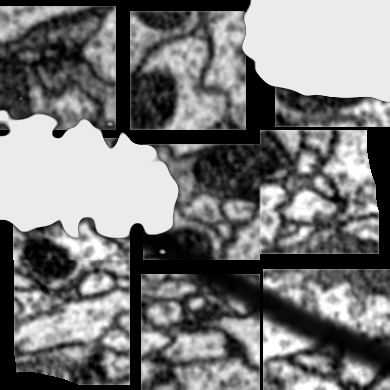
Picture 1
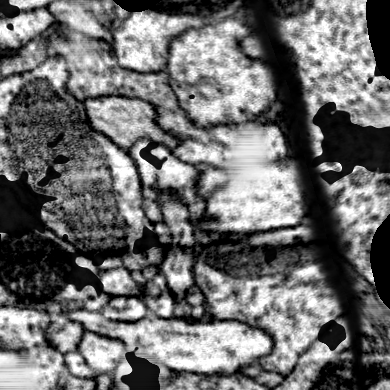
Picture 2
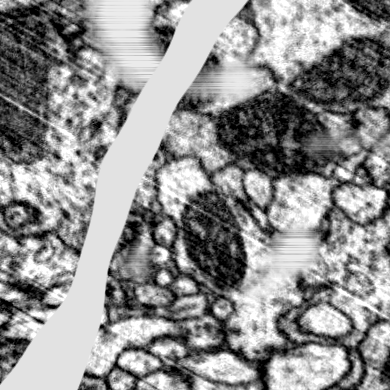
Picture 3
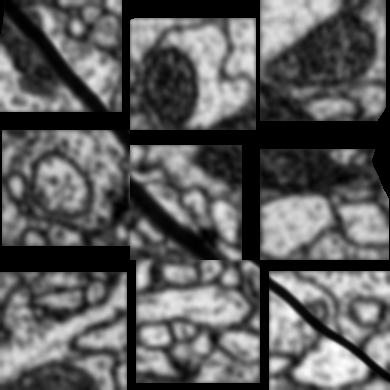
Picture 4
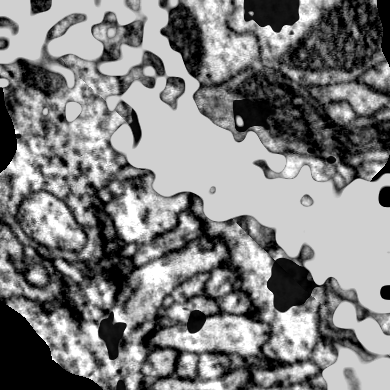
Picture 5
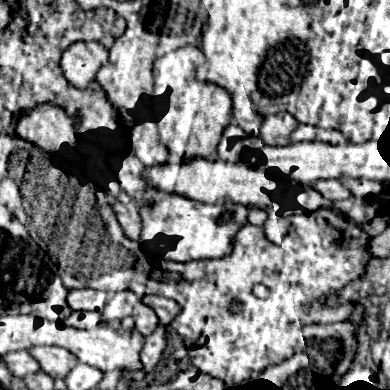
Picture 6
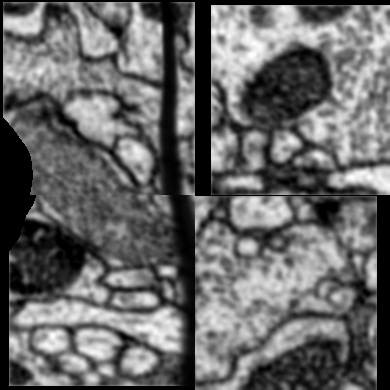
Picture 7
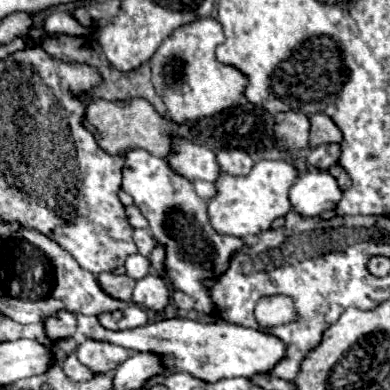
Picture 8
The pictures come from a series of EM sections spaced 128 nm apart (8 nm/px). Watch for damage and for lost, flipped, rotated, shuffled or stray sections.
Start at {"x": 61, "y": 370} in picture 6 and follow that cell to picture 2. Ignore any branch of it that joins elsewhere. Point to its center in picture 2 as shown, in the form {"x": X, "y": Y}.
{"x": 101, "y": 354}

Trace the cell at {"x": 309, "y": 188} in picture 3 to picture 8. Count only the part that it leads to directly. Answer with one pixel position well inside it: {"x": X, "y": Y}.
{"x": 244, "y": 206}

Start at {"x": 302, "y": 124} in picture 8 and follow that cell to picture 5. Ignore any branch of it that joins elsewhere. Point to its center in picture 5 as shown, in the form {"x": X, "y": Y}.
{"x": 365, "y": 101}

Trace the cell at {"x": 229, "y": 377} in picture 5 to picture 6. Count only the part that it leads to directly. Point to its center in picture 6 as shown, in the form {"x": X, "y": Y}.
{"x": 41, "y": 384}

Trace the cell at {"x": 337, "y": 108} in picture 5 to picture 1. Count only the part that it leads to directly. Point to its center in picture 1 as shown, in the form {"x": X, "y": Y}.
{"x": 309, "y": 161}

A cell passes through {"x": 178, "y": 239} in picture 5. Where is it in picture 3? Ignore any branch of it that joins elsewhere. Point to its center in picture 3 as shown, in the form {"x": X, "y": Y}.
{"x": 165, "y": 231}

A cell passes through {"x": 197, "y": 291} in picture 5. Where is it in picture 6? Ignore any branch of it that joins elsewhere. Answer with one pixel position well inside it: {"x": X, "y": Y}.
{"x": 147, "y": 322}

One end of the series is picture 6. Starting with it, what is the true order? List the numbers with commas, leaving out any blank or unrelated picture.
6, 7, 2, 8, 1, 3, 4, 5

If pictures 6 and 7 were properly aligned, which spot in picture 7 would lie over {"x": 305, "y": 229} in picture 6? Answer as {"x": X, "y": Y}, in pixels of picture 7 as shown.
{"x": 269, "y": 246}

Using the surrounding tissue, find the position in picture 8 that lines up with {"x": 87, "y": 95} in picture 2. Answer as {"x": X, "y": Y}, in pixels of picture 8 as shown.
{"x": 69, "y": 98}

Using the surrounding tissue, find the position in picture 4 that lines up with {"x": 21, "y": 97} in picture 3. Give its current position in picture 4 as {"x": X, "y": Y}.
{"x": 42, "y": 71}

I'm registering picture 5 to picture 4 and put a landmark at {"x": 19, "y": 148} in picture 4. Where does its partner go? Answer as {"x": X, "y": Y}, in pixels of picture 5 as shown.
{"x": 10, "y": 190}

